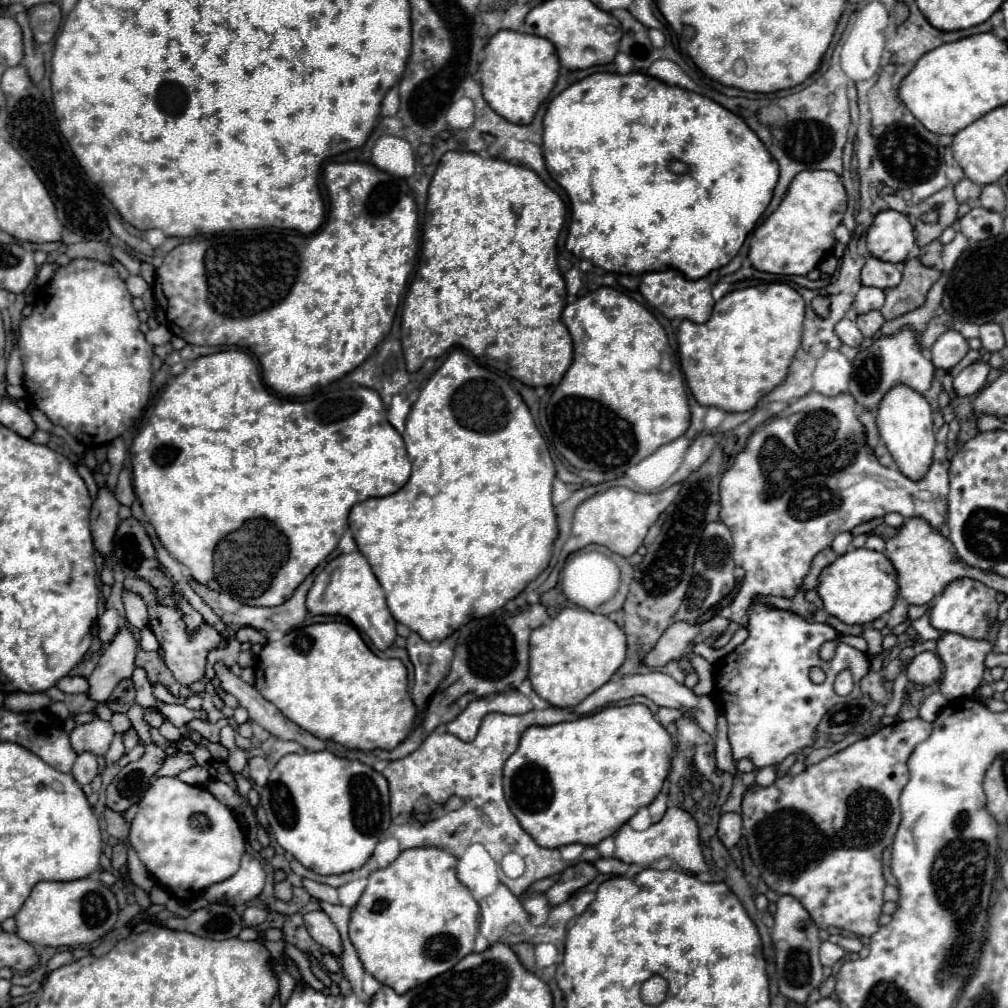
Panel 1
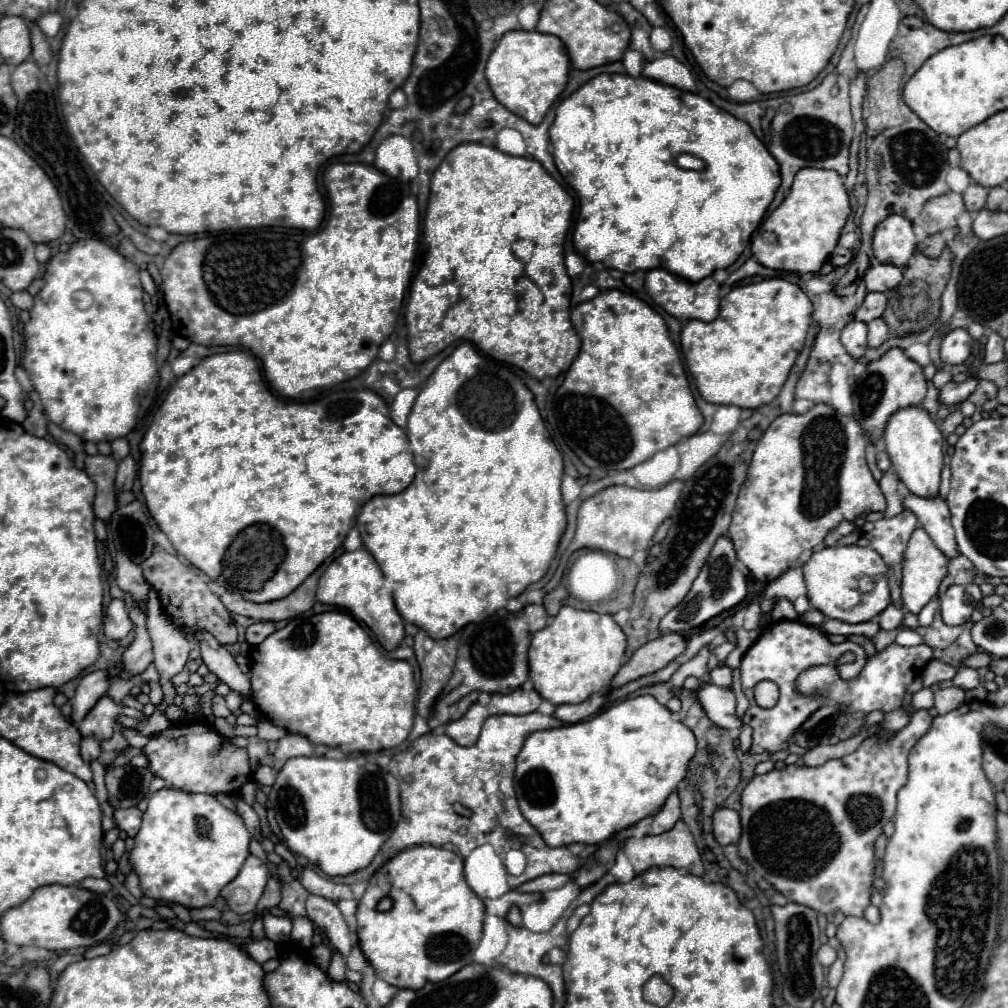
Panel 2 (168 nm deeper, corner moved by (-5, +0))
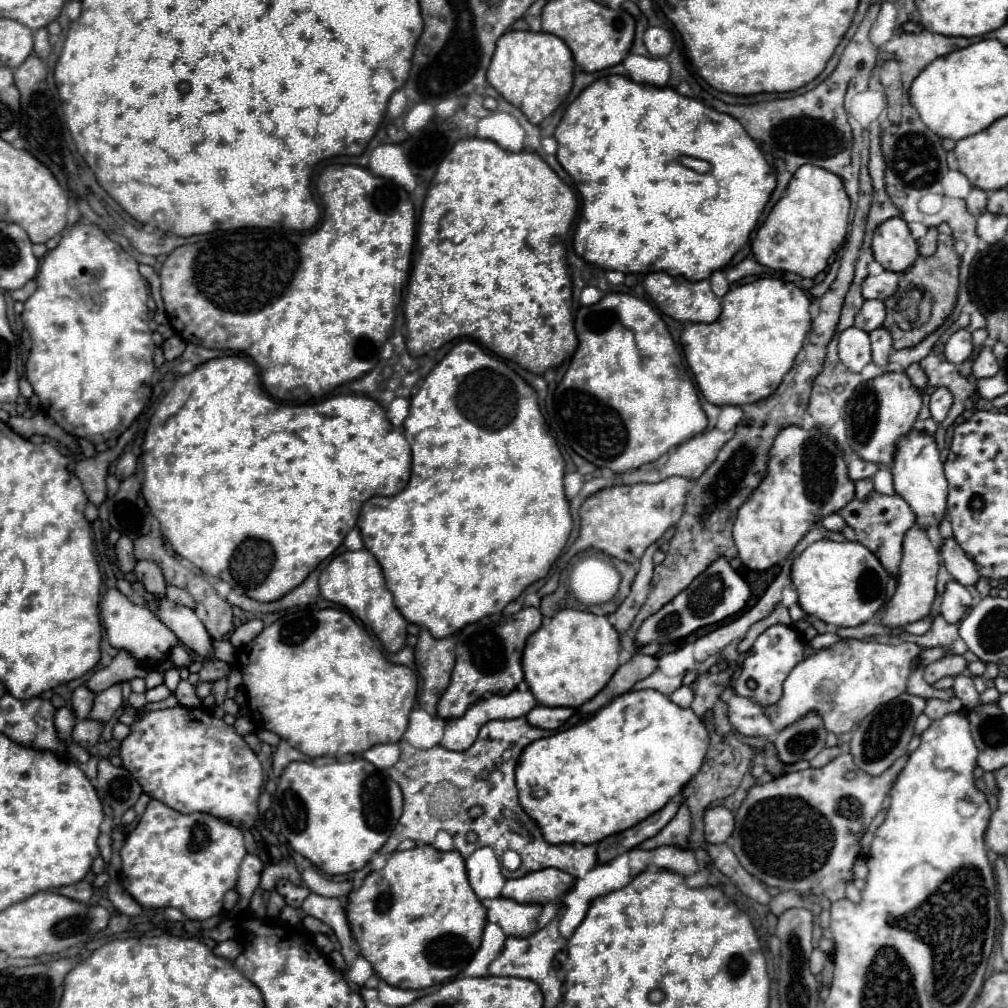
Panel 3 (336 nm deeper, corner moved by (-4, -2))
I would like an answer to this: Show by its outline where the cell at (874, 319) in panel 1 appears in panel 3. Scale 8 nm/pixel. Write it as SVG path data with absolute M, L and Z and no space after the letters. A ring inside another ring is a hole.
M880 327L870 333L870 339L872 339L872 361L878 367L884 367L888 363L888 355L892 353L892 335L884 327Z

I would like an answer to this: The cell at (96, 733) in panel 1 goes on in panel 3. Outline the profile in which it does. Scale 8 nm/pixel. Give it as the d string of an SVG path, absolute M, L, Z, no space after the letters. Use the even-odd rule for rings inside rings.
M114 683L112 687L108 687L96 695L90 719L108 721L120 709L120 705L122 705L122 685Z

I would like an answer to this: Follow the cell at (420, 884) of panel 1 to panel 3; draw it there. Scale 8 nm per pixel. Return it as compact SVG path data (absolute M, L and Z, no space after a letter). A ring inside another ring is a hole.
M432 845L394 851L384 869L370 873L360 889L350 891L346 917L360 947L360 955L370 961L382 981L400 989L428 989L458 977L482 945L486 925L486 909L468 883L462 855L458 851L444 853Z

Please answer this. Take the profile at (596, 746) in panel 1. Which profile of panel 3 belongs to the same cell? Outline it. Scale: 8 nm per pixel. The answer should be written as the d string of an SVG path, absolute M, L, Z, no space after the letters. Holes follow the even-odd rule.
M654 689L628 691L602 707L596 715L570 729L530 743L516 767L520 805L538 823L548 843L598 843L662 809L700 771L710 737L692 709L678 707Z

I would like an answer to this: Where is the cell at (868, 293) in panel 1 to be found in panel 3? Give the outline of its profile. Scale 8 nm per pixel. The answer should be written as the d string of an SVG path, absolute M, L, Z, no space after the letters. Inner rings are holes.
M872 299L872 301L864 301L860 313L856 315L856 323L854 327L870 333L878 327L882 327L882 321L886 317L886 311L884 311L884 303L878 301L878 299Z

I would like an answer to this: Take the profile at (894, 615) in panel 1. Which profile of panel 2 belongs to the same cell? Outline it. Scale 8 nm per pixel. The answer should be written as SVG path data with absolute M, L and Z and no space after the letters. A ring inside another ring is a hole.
M903 511L891 519L879 519L863 525L863 535L871 541L871 547L883 555L883 561L889 567L889 587L891 599L895 607L903 607L901 601L901 559L907 547L911 533L917 527L917 519L913 513Z

